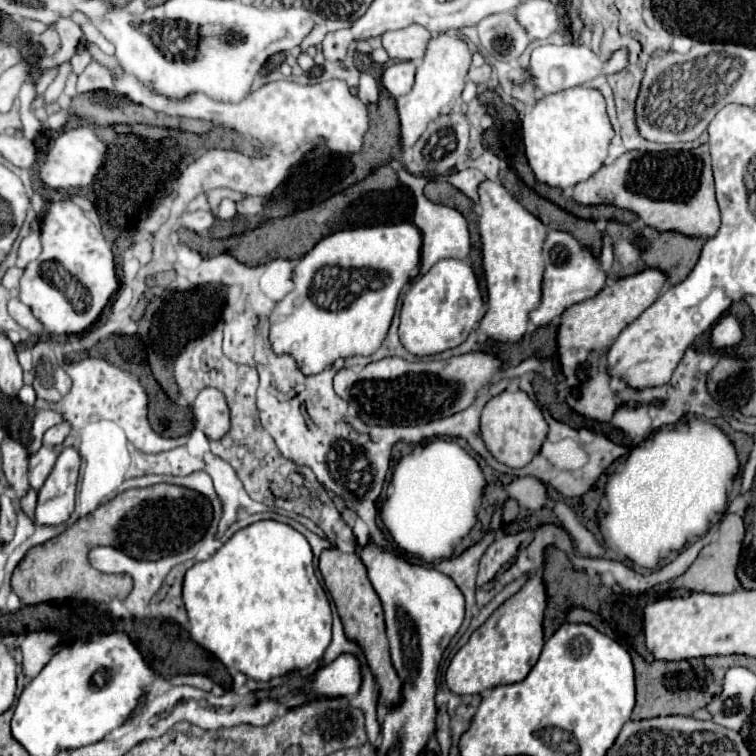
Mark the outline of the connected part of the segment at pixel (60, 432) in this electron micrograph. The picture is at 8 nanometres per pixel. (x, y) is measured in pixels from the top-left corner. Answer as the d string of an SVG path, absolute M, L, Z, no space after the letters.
M61 422L57 426L51 426L45 436L43 436L43 444L45 446L59 446L63 444L63 440L69 436L69 424L67 422Z

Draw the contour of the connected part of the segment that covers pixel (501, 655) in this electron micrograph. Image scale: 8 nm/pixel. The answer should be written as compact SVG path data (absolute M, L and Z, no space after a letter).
M539 574L529 578L525 586L505 600L483 626L479 626L469 642L453 656L445 680L453 694L483 694L501 684L515 684L531 672L541 656L545 636L543 636L543 616L547 608L547 592L543 592L543 580Z

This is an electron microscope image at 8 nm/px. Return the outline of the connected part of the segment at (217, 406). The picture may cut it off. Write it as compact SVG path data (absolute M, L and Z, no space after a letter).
M203 388L193 404L195 426L205 432L209 440L221 440L231 430L229 408L223 392L217 388Z

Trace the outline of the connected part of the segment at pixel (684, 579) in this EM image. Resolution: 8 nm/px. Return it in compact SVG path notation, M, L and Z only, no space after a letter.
M725 514L721 526L719 526L719 540L705 546L697 560L691 564L691 568L673 580L673 588L689 588L693 592L711 592L711 594L729 594L741 588L739 578L735 576L735 568L741 554L741 544L745 538L745 522L737 514Z

